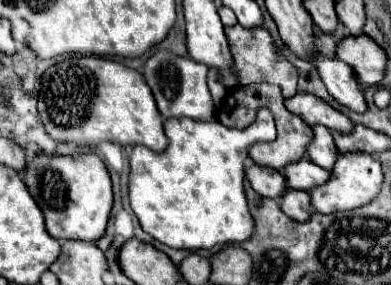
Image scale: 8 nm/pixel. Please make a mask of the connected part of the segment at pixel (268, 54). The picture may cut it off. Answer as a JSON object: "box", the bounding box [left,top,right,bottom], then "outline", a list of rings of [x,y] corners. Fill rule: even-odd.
{"box":[226,25,298,99],"outline":[[[240,25],[234,27],[226,27],[226,37],[230,43],[230,51],[234,57],[234,69],[240,77],[240,85],[250,85],[250,83],[274,83],[282,89],[284,99],[294,97],[294,93],[298,93],[296,81],[298,81],[298,71],[296,67],[286,61],[284,57],[280,57],[280,53],[274,47],[274,41],[270,37],[270,33],[262,27],[262,29],[242,29]]]}

